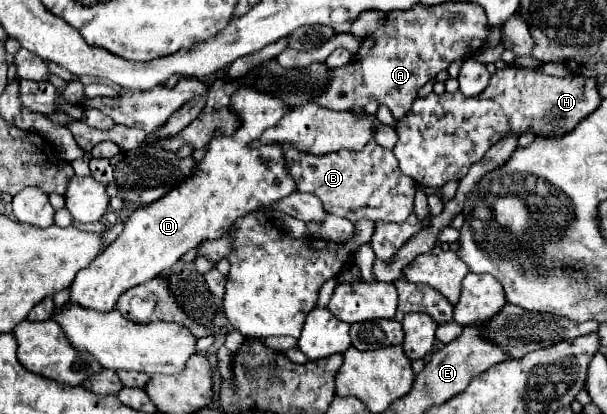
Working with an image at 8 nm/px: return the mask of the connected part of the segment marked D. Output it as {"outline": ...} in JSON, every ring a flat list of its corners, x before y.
{"outline":[[240,85,232,93,230,111,240,119,238,131,230,137,216,131,206,145,204,159,196,163,196,171,184,183,168,191,164,199,148,203,148,207,136,207,130,213,116,241,76,275,70,287,70,301,96,311,110,311,124,291,160,277,186,251,196,249,198,243,222,237,238,217,268,211,276,201,296,191,296,181,288,173,282,147,250,149,268,127,274,127,290,111,284,99,254,85]]}

